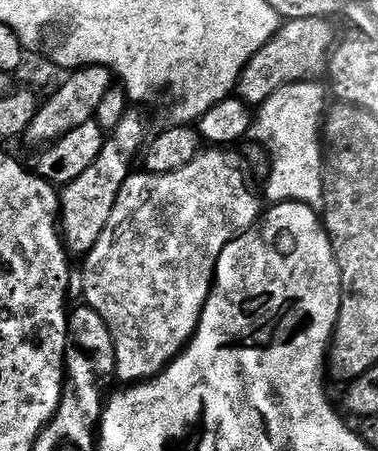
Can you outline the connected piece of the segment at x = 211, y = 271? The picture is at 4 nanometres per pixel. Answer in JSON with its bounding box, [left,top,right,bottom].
[84,147,263,383]

